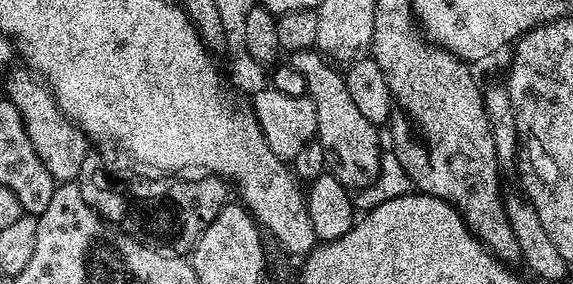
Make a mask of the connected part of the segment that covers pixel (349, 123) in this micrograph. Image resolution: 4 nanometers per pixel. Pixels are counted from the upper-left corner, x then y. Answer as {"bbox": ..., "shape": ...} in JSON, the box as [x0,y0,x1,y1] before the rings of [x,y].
{"bbox":[288,49,384,191],"shape":[[[301,49],[298,53],[289,54],[288,63],[292,67],[296,67],[296,71],[300,71],[300,75],[304,75],[306,92],[316,103],[316,127],[318,128],[316,140],[326,148],[327,154],[333,160],[334,157],[338,160],[335,165],[333,162],[333,172],[340,179],[340,183],[351,190],[357,191],[366,188],[378,178],[380,163],[382,162],[384,146],[382,146],[381,139],[378,138],[379,126],[373,121],[364,119],[364,114],[356,107],[352,95],[348,95],[345,76],[341,72],[337,73],[334,70],[337,68],[321,52],[314,49]]]}

